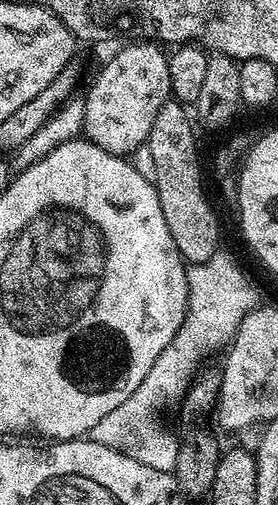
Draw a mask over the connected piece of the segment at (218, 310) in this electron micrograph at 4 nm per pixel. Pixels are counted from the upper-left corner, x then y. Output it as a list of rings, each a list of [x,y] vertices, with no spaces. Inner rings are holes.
[[[216,255],[200,265],[191,265],[187,271],[187,314],[177,331],[177,335],[161,351],[157,363],[149,369],[149,375],[141,379],[141,387],[116,407],[109,411],[97,427],[93,427],[90,436],[105,447],[119,449],[133,459],[145,463],[149,467],[157,467],[157,471],[166,473],[174,470],[177,463],[179,443],[176,434],[166,433],[159,422],[159,408],[163,405],[163,397],[182,398],[196,380],[195,372],[199,364],[210,353],[219,348],[230,346],[235,340],[235,332],[241,327],[245,315],[256,308],[255,285],[224,255]]]

